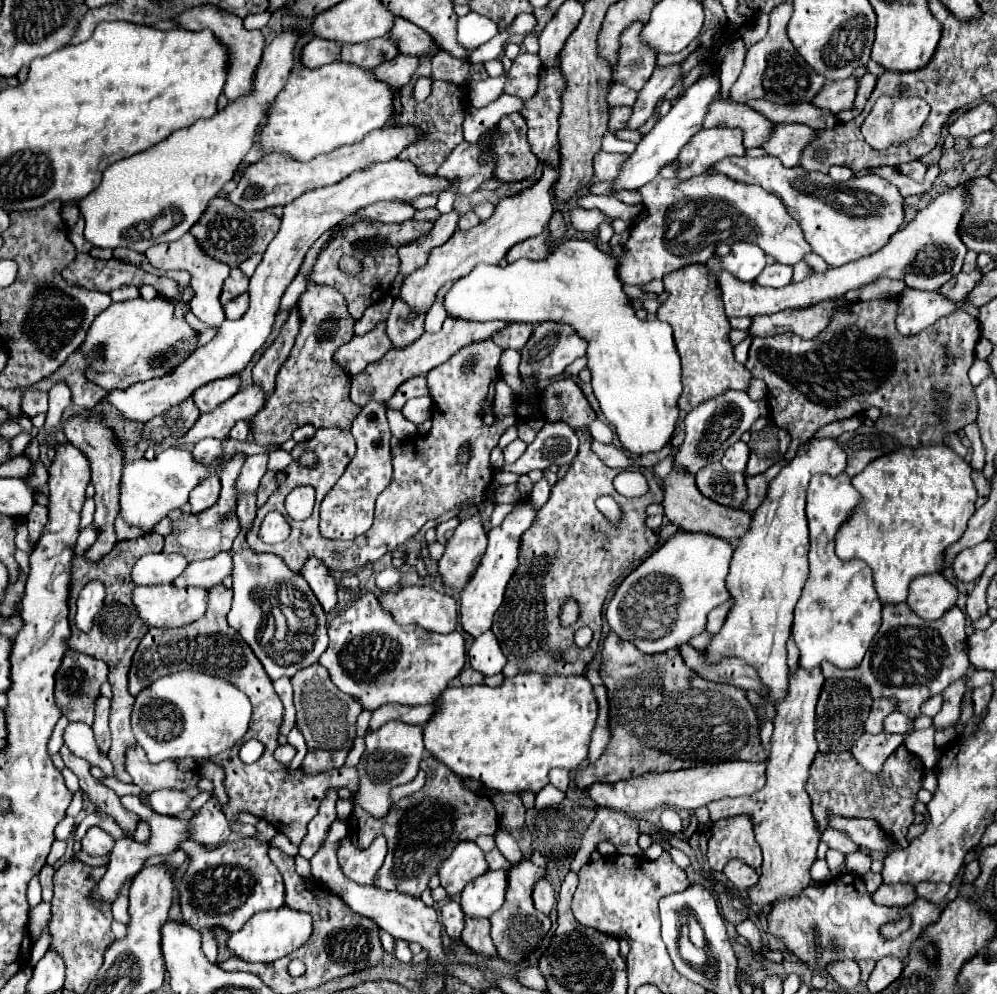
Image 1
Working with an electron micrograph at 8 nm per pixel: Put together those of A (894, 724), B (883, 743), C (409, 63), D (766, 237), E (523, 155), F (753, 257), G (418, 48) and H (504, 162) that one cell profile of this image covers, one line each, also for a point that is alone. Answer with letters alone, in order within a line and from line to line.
A
B
C
D
E H
F
G

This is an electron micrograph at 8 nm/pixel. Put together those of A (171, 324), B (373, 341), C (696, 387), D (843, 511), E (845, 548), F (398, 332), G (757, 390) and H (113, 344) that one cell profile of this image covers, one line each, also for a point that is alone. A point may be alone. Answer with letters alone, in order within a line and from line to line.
A H
B
C
D
E
F
G

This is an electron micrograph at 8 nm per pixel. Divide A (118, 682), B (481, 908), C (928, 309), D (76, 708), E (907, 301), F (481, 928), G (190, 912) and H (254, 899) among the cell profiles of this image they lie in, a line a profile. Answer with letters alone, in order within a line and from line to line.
A
B
C E
D
F
G H

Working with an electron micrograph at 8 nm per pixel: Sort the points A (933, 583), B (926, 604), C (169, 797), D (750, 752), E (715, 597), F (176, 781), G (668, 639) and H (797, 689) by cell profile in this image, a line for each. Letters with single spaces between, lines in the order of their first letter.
A B
C
D
E G
F
H

